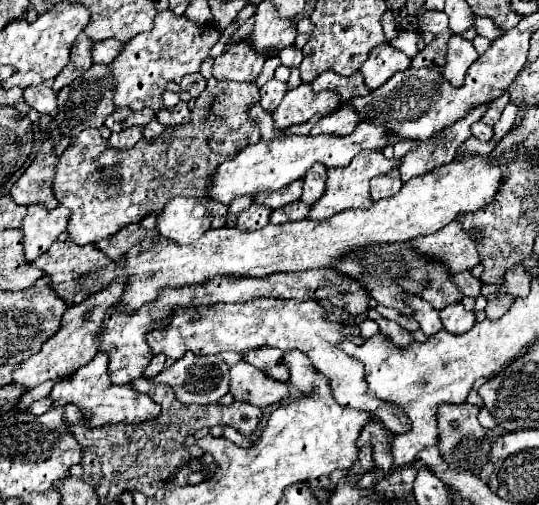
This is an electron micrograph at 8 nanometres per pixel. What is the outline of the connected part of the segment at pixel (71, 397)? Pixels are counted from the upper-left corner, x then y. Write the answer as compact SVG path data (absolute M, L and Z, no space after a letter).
M96 354L96 358L92 358L92 362L88 362L80 370L76 370L76 374L72 374L70 380L58 382L54 386L54 390L50 392L50 398L54 402L66 400L68 404L78 406L80 410L88 410L92 414L92 418L86 420L86 424L96 426L96 428L106 422L130 422L136 426L140 422L158 418L158 414L162 410L160 404L156 404L148 394L134 390L130 384L124 384L124 386L112 384L112 380L108 378L108 354Z

